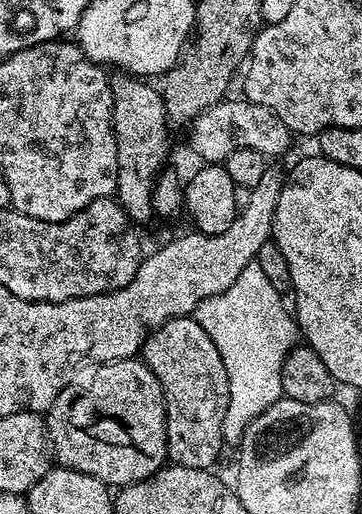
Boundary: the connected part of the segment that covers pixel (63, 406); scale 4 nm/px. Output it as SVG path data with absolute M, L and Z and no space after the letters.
M140 359L99 365L95 373L98 374L87 385L71 383L67 389L62 389L60 395L56 395L56 399L50 404L50 408L45 410L44 420L53 460L61 468L92 475L111 487L146 481L168 461L164 391L156 375L152 375L150 368Z

